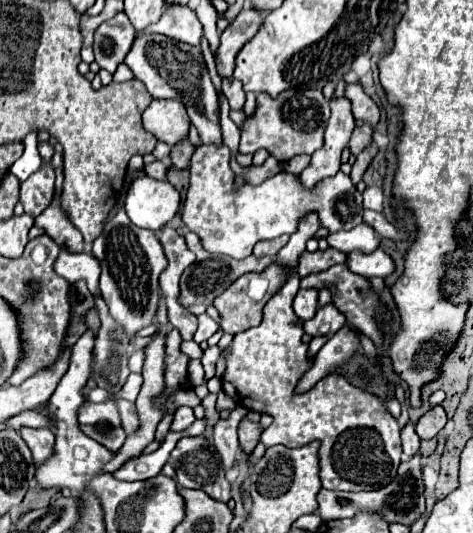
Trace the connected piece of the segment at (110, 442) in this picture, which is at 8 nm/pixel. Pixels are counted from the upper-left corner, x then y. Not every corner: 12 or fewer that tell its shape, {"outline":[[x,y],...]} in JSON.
{"outline":[[82,425],[84,435],[92,437],[108,451],[116,453],[126,439],[124,429],[106,431]]}

